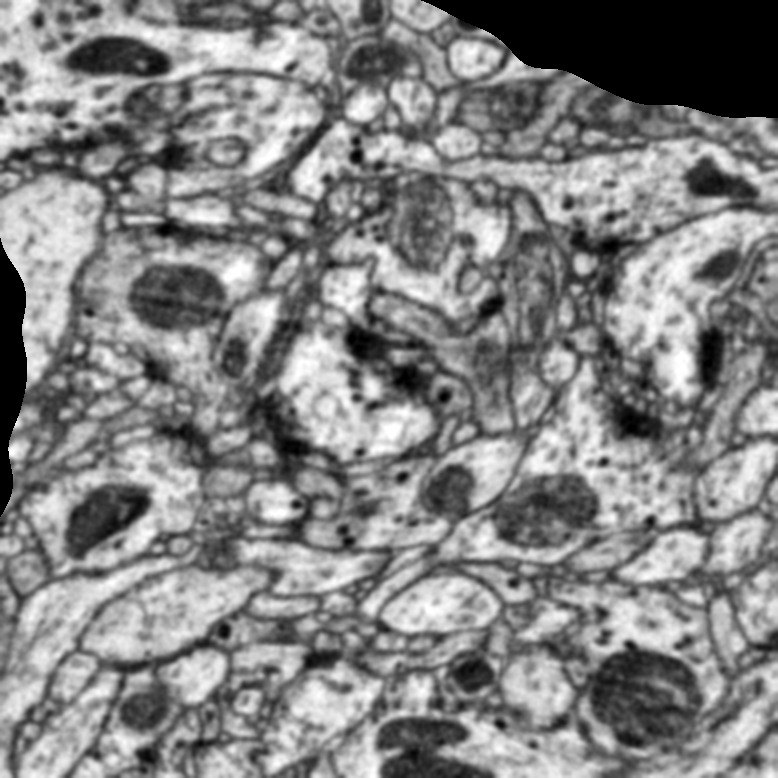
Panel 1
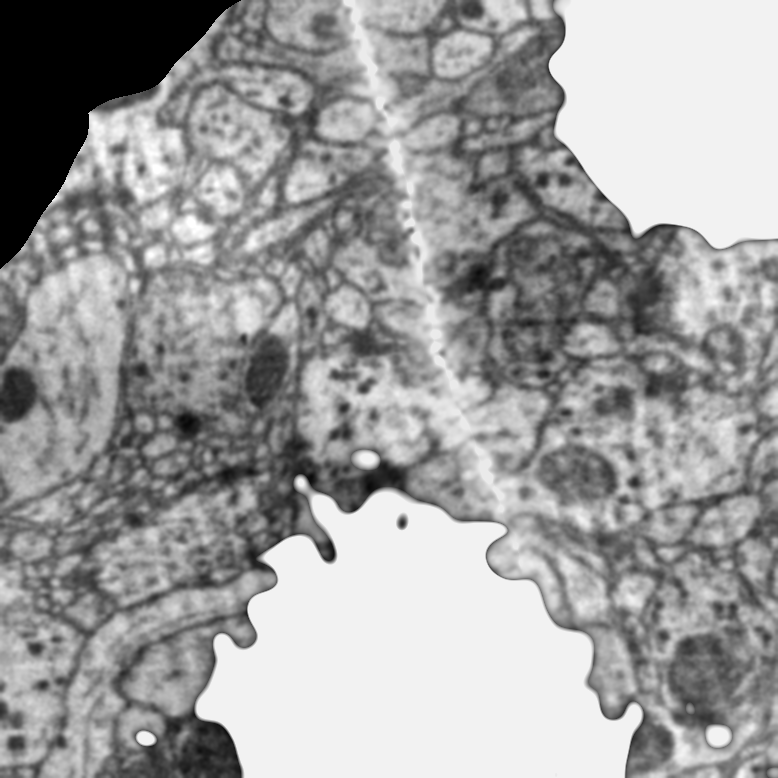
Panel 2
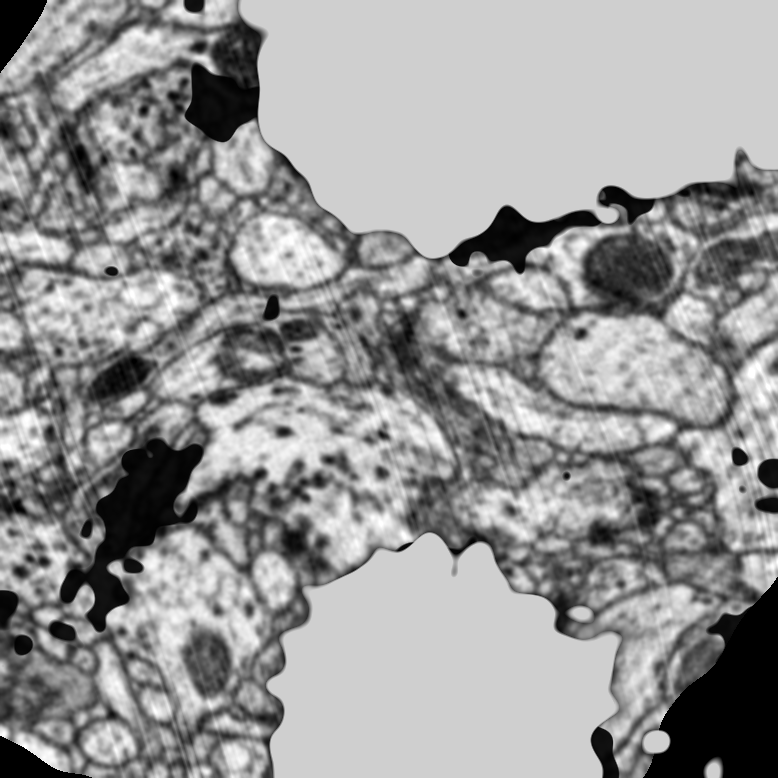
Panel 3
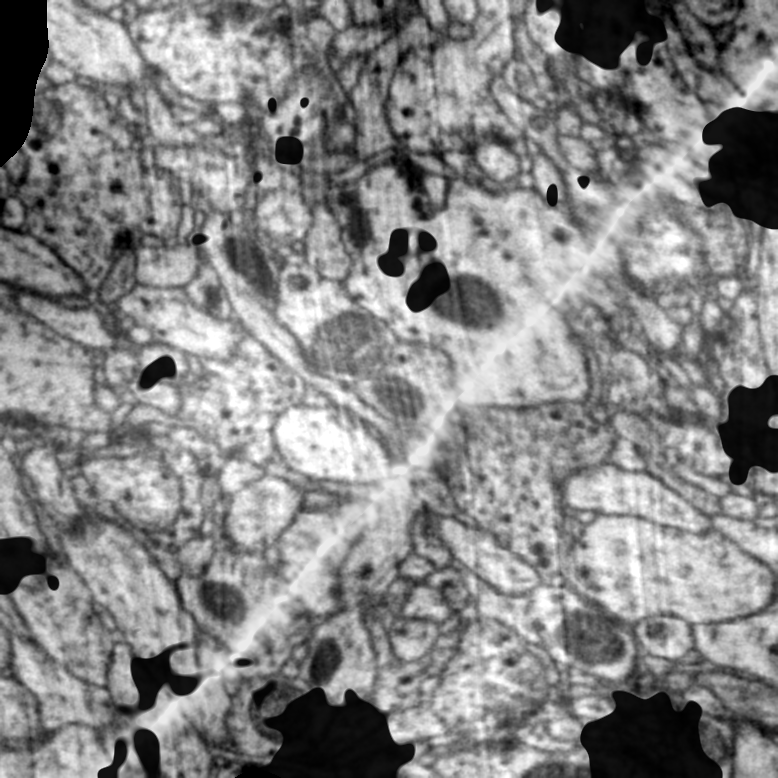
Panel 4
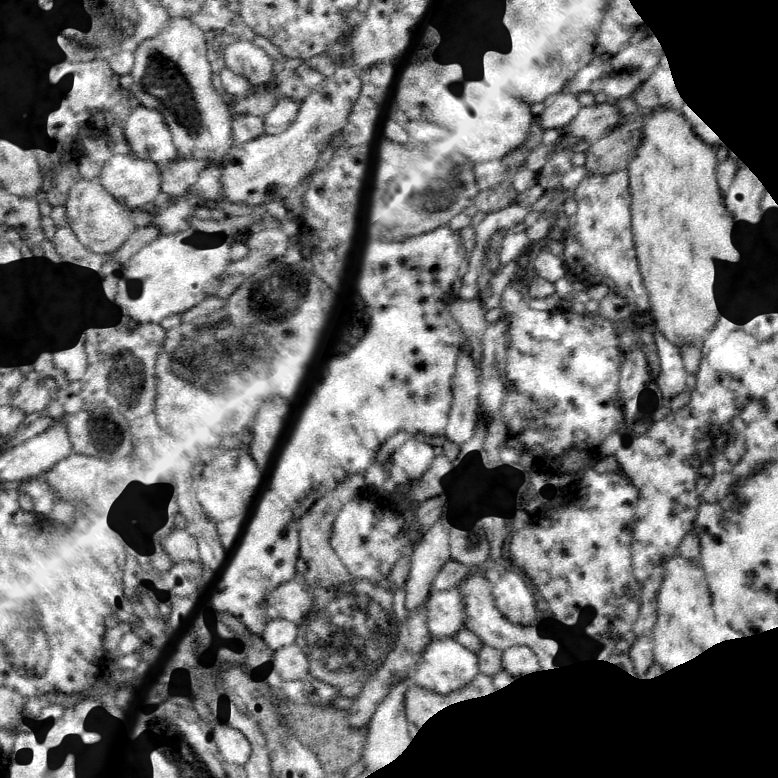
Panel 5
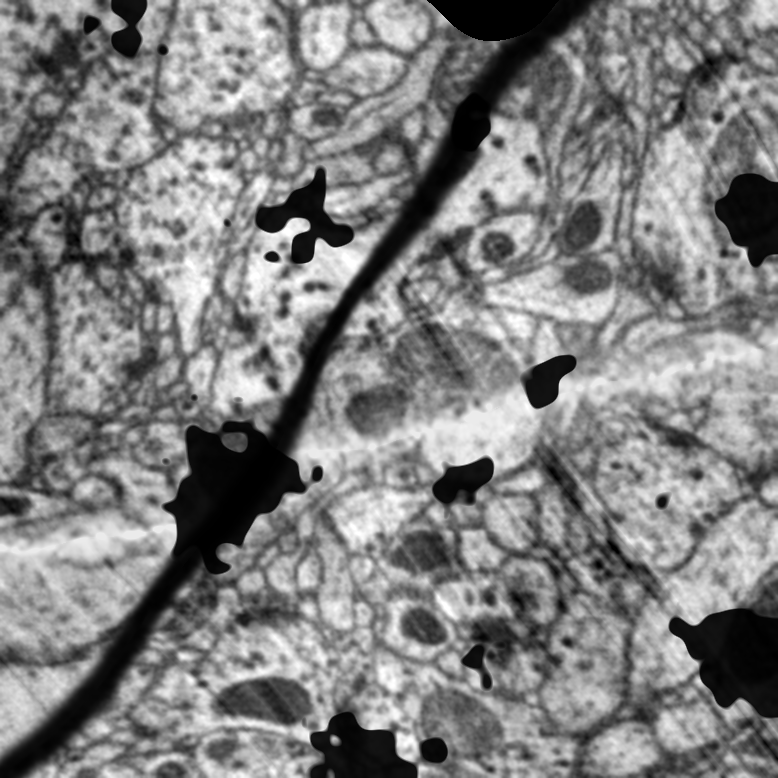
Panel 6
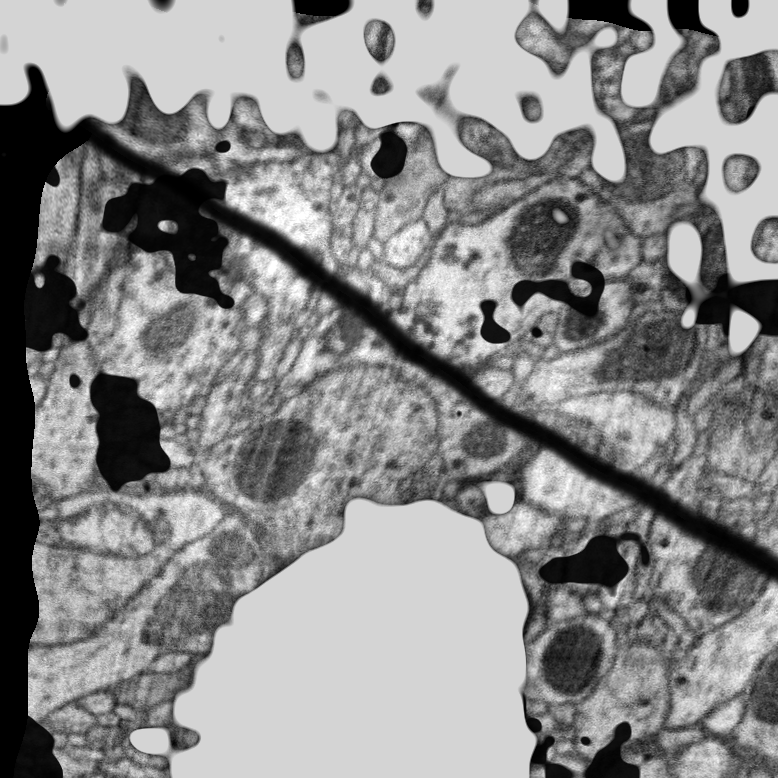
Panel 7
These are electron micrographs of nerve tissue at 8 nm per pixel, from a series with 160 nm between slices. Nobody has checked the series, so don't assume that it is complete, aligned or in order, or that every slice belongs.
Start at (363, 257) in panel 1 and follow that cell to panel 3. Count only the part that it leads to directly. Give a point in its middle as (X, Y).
(196, 623)

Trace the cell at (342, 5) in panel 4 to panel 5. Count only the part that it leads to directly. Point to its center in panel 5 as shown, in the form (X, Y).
(291, 661)

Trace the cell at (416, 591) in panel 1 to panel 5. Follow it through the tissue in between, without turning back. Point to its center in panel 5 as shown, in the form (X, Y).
(167, 275)

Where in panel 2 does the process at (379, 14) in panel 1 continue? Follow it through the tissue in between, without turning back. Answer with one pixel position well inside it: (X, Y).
(304, 22)

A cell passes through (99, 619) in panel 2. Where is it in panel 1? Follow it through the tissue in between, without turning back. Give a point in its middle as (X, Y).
(26, 572)

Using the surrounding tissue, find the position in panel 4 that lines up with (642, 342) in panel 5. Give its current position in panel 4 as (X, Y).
(746, 236)

